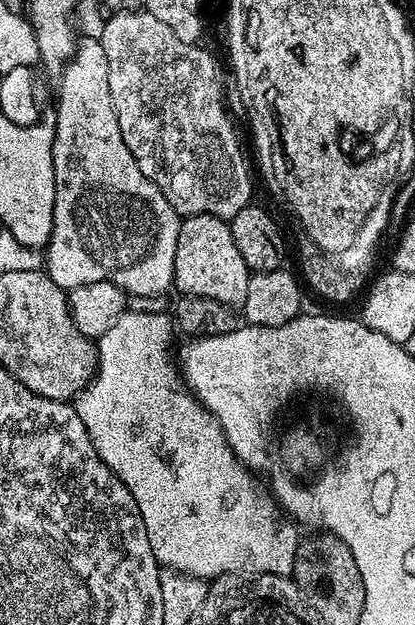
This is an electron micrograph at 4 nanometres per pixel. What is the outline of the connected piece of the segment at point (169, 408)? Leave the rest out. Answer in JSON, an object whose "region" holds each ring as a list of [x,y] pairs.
{"region":[[[134,309],[123,311],[121,317],[117,317],[117,321],[113,321],[109,333],[105,333],[97,340],[95,376],[74,400],[75,411],[81,417],[82,423],[85,424],[85,429],[89,433],[89,441],[93,441],[93,449],[97,449],[101,461],[105,461],[105,465],[109,465],[109,469],[125,485],[125,489],[129,489],[129,493],[133,495],[133,501],[137,501],[137,509],[141,509],[141,521],[145,521],[145,533],[149,533],[149,549],[153,549],[155,560],[160,565],[204,581],[232,573],[290,576],[299,548],[300,528],[288,518],[283,508],[275,502],[275,496],[271,494],[270,490],[236,457],[219,422],[187,390],[184,380],[177,370],[176,360],[173,355],[167,352],[167,346],[171,343],[171,334],[176,334],[176,331],[177,328],[172,316],[168,312],[166,315],[163,311],[134,311]]]}

